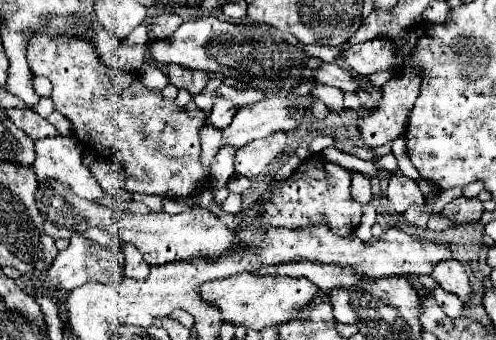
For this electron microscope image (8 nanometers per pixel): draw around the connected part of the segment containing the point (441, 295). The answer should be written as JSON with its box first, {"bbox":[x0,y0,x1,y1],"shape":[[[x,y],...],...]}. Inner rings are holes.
{"bbox":[434,288,462,318],"shape":[[[442,288],[434,290],[434,296],[436,296],[436,302],[438,302],[438,306],[444,310],[444,314],[446,314],[446,316],[460,318],[462,304],[460,304],[460,298],[458,298],[458,296],[452,296],[450,292],[444,292]]]}

